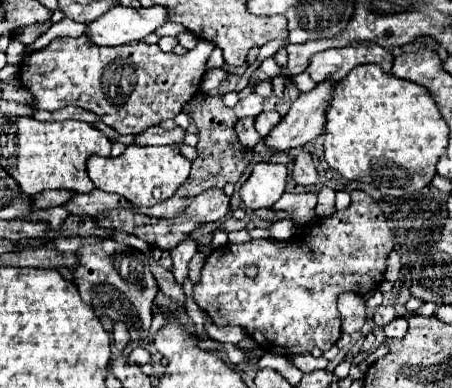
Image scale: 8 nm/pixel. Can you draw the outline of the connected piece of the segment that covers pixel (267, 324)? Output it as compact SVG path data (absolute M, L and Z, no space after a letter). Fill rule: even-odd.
M363 191L351 193L351 207L337 211L329 219L307 227L301 231L297 243L281 249L275 243L253 239L243 245L223 245L213 249L201 271L201 281L193 287L195 303L211 317L219 327L239 325L245 333L263 349L275 355L299 355L319 347L327 351L337 343L341 335L341 317L337 311L337 297L341 293L369 293L379 287L385 273L387 255L393 251L393 235L385 223L379 205ZM247 265L257 265L259 273L255 279L247 277L243 271Z

